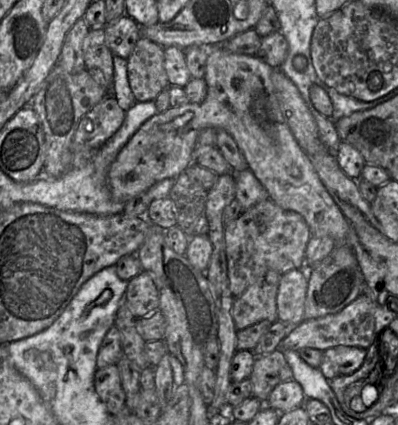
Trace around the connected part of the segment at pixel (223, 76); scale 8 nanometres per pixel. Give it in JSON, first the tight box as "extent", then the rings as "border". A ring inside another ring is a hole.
{"extent":[108,46,350,245],"border":[[[223,46],[209,47],[203,77],[208,88],[206,98],[199,104],[188,102],[178,107],[169,107],[140,126],[110,166],[108,183],[113,199],[126,203],[161,180],[176,178],[193,163],[199,132],[205,128],[220,128],[233,137],[249,169],[267,190],[270,200],[283,209],[300,214],[308,224],[311,236],[331,237],[335,245],[347,243],[350,222],[325,188],[307,153],[301,148],[285,121],[271,80],[274,69],[255,55],[233,53]]]}

